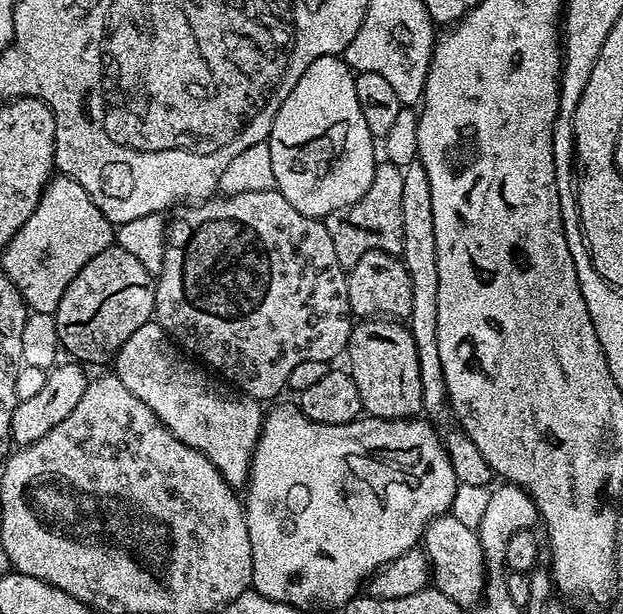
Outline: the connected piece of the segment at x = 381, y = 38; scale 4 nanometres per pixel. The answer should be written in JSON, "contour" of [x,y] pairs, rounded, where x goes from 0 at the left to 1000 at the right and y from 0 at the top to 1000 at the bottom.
{"contour":[[[693,31],[684,39],[579,37],[571,60],[549,86],[549,94],[570,119],[610,121],[621,129],[648,173],[669,171],[677,160],[700,70],[700,42]]]}

